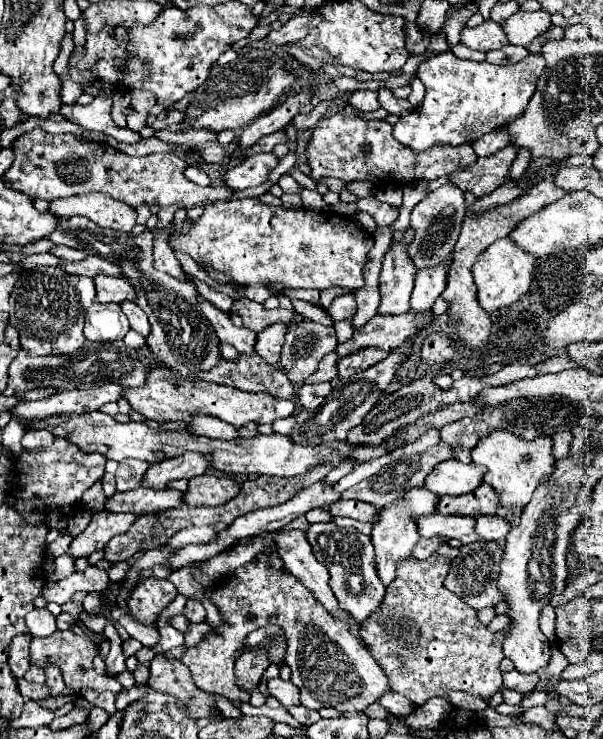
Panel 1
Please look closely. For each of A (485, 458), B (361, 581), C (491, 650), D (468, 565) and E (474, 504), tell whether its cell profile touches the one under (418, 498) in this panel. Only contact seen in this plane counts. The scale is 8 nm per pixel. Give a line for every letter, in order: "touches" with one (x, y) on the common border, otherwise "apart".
A: apart
B: touches (375, 562)
C: touches (395, 569)
D: apart
E: touches (437, 504)

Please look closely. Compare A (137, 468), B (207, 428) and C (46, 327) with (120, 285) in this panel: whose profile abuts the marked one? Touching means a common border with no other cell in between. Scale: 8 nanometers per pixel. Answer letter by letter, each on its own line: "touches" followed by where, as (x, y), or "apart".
A: apart
B: apart
C: touches (94, 289)

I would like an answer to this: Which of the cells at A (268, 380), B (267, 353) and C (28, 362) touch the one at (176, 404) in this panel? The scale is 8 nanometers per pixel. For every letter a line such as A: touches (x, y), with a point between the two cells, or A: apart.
A: touches (246, 392)
B: apart
C: touches (140, 386)

